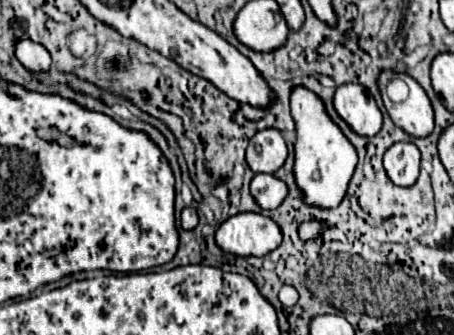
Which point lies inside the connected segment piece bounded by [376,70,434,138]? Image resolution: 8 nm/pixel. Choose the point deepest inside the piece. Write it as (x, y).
(414, 115)

